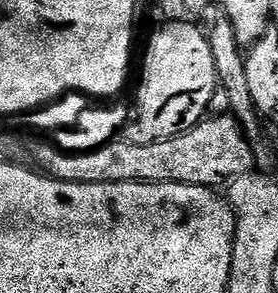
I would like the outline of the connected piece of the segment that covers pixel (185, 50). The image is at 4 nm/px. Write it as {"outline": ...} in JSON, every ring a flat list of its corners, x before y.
{"outline":[[191,21,164,22,162,26,148,41,143,55,139,116,136,119,134,116,121,131,122,138,133,145,149,145,177,137,203,122,217,86,213,49,209,49,204,28,194,27]]}

